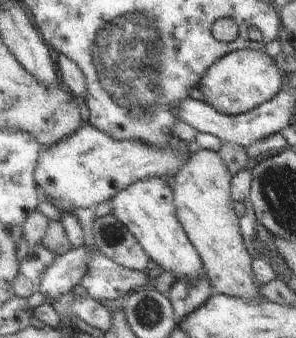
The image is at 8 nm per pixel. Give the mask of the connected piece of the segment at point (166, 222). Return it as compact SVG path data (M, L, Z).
M151 176L147 180L139 180L110 201L111 203L106 203L104 210L118 217L130 229L131 234L149 254L155 271L169 272L175 281L183 280L183 276L205 276L206 264L203 264L202 256L199 256L198 249L191 242L186 228L183 228L182 221L179 220L174 190L168 179Z

